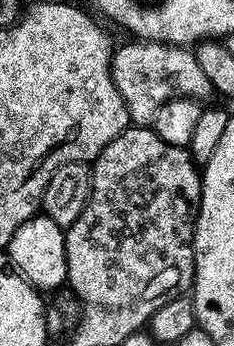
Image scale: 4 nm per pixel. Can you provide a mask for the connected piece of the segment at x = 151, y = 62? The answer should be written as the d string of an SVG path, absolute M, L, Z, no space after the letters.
M129 41L113 52L111 73L119 93L129 110L129 118L134 124L152 124L155 113L169 99L196 99L205 101L214 94L211 81L199 69L199 61L192 50L181 45Z

